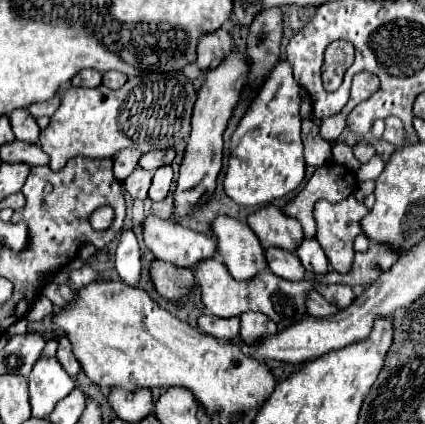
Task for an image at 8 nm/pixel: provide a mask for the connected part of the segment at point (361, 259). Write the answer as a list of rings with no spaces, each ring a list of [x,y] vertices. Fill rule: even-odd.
[[[371,242],[367,252],[357,252],[353,266],[347,274],[339,274],[335,270],[331,270],[329,274],[325,274],[323,278],[317,276],[319,282],[329,284],[347,284],[351,288],[359,288],[359,286],[369,286],[373,280],[377,280],[377,276],[385,270],[389,270],[393,264],[397,262],[395,252],[391,252],[391,248],[383,248],[383,244],[375,244]]]

